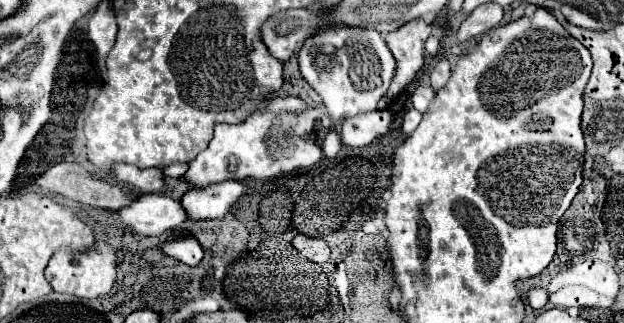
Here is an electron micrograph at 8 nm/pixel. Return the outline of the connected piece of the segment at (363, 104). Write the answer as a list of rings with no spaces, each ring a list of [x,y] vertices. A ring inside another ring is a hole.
[[[325,25],[311,35],[299,51],[299,71],[307,83],[321,95],[331,119],[343,121],[363,111],[377,109],[395,75],[395,57],[377,29],[349,25]]]

